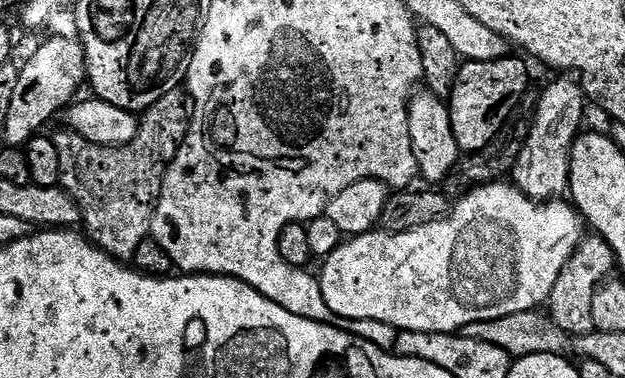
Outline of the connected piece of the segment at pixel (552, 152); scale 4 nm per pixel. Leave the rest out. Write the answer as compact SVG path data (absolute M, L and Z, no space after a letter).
M561 76L553 81L543 92L535 120L528 127L524 151L511 173L512 183L527 197L548 200L564 195L569 188L569 171L572 146L578 135L577 124L581 123L587 106L586 95L576 81Z

